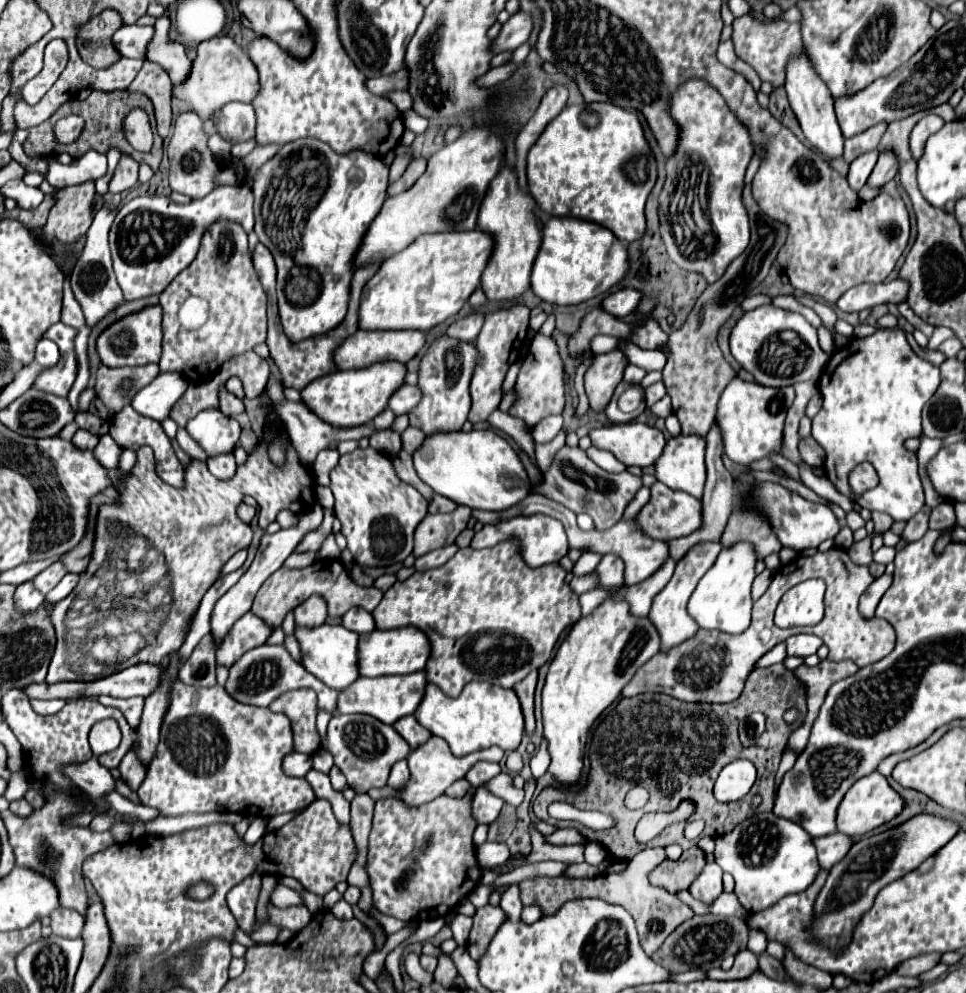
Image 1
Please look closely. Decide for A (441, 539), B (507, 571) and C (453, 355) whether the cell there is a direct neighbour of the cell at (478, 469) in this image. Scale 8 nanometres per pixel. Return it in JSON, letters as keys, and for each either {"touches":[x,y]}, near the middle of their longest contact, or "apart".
{"A":{"touches":[465,506]},"B":"apart","C":{"touches":[444,430]}}

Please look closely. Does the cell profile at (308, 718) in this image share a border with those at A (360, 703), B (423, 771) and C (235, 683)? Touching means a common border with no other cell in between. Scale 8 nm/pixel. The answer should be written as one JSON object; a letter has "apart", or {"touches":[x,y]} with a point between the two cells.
{"A":"apart","B":"apart","C":{"touches":[302,688]}}

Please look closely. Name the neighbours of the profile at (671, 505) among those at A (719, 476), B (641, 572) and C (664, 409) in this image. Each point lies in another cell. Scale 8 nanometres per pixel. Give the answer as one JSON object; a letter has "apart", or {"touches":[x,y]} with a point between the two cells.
{"A":{"touches":[694,530]},"B":{"touches":[645,531]},"C":"apart"}

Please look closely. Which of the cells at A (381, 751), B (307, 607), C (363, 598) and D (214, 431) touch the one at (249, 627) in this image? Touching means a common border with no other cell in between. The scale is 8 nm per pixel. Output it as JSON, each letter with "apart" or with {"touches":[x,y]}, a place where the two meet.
{"A":"apart","B":"apart","C":{"touches":[262,618]},"D":"apart"}

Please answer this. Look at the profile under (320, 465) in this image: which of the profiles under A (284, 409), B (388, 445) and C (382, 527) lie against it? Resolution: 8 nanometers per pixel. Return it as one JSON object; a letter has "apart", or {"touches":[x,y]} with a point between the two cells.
{"A":{"touches":[317,455]},"B":"apart","C":{"touches":[332,470]}}

